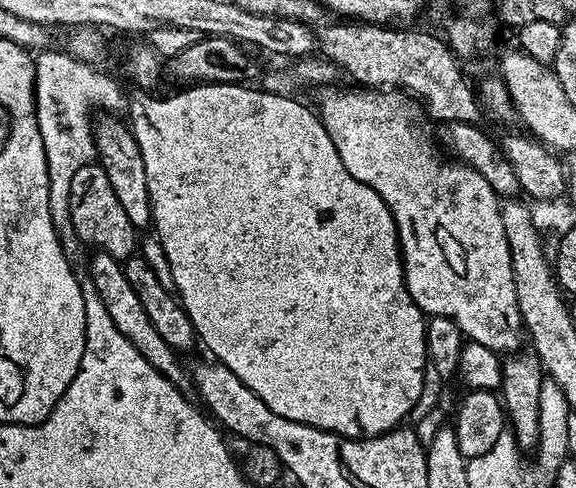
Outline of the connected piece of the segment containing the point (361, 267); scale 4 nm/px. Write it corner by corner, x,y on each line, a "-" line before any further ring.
197,83
191,87
181,88
179,90
181,93
172,93
169,97
161,97
160,95
152,103
138,104
132,111
135,118
130,121
130,128
138,147
142,151
142,163
146,163
146,183
150,187
151,228
154,230
155,238
160,241
162,250
166,253
166,259
170,263
171,274
174,277
174,293
180,298
180,303
183,305
190,323
196,329
199,344
201,346
204,344
212,352
209,354
221,365
234,371
234,375
238,375
238,379
242,379
242,383
246,383
246,387
250,387
250,391
254,391
254,395
258,395
258,399
262,399
262,403
266,403
266,407
270,407
270,411
274,411
274,415
282,415
282,419
290,419
294,423
306,423
310,427
331,429
332,432
339,433
341,437
353,439
377,437
383,433
388,433
403,422
400,420
405,420
409,416
412,408
418,402
418,397
422,392
423,368
429,360
426,349
426,331
424,330
426,315
416,306
414,299
410,299
410,291
404,282
404,263
400,259
400,240
396,234
394,219
390,215
386,203
382,203
378,191
366,187
366,183
358,183
352,178
350,171
346,171
346,167
342,167
342,159
338,159
338,151
334,151
334,142
330,139
330,135
326,135
326,127
322,127
319,116
313,110
311,113
302,102
296,101
295,96
283,97
277,93
268,93
259,87
248,88
252,87
244,83
238,85

